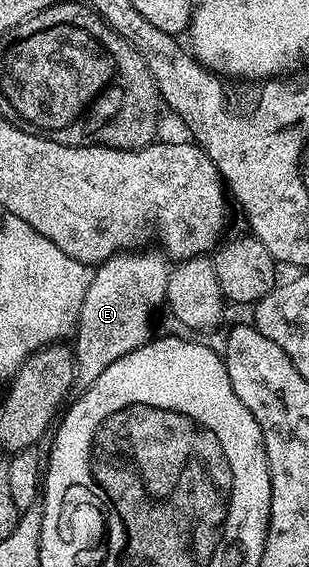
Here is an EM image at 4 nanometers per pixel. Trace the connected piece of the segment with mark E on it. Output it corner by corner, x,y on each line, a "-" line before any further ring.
142,251
115,253
93,270
91,286
80,308
76,328
78,342
72,345
79,386
91,385
116,359
147,345
155,336
154,320
166,305
172,265
165,252
138,252

